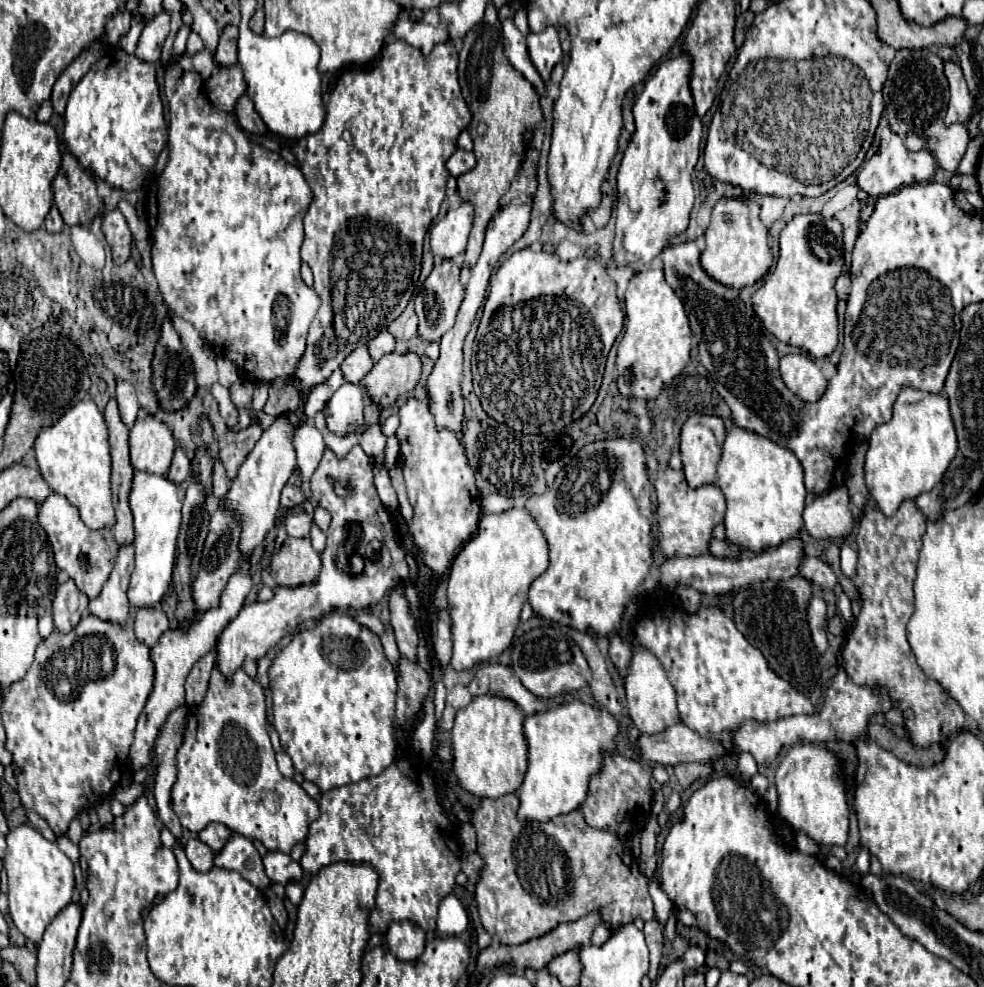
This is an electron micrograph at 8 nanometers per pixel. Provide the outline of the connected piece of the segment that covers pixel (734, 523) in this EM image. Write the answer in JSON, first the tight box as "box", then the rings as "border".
{"box":[716,427,806,551],"border":[[[734,427],[724,441],[716,485],[726,499],[724,529],[730,545],[742,551],[764,551],[800,533],[806,505],[804,473],[796,455],[786,447]]]}

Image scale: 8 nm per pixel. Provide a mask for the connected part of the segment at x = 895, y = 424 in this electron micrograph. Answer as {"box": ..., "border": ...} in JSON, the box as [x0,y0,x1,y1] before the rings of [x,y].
{"box":[864,387,958,517],"border":[[[904,387],[894,401],[890,423],[878,425],[868,443],[870,447],[864,463],[866,487],[878,509],[890,517],[902,501],[916,499],[920,493],[930,491],[956,457],[958,441],[950,417],[948,397],[942,393],[934,395]]]}

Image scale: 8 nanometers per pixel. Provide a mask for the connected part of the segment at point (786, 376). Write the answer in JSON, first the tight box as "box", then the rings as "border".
{"box":[780,353,828,401],"border":[[[790,353],[780,359],[780,375],[786,387],[802,401],[818,401],[826,389],[828,379],[820,367],[806,353]]]}

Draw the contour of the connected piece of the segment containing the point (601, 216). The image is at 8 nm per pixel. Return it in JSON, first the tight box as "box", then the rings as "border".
{"box":[588,181,614,229],"border":[[[604,181],[604,183],[602,183],[602,203],[600,203],[598,209],[594,209],[594,211],[588,213],[590,219],[594,221],[594,225],[596,225],[598,229],[602,229],[602,227],[608,225],[610,213],[612,213],[612,201],[614,201],[612,187],[608,185],[608,181]]]}

